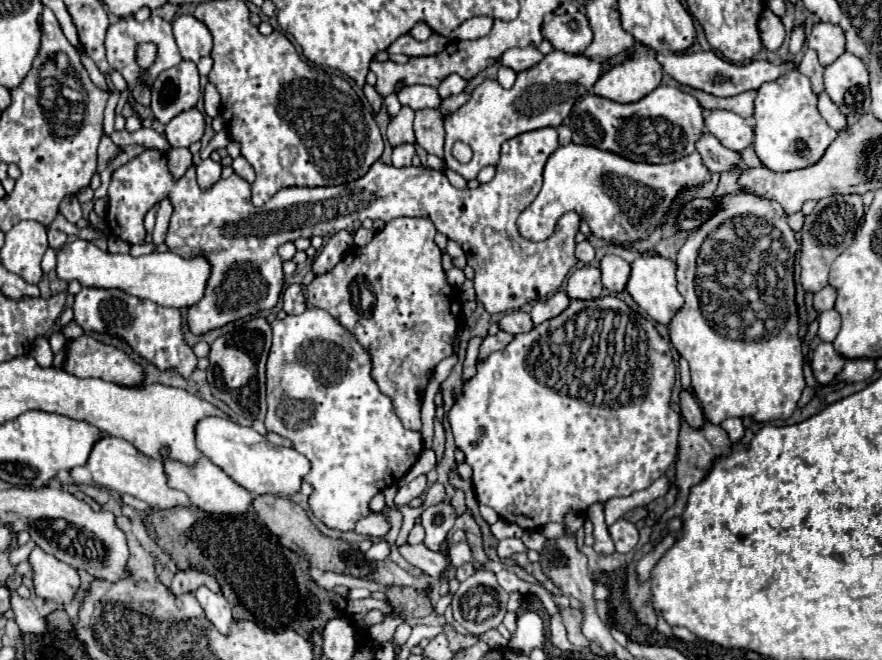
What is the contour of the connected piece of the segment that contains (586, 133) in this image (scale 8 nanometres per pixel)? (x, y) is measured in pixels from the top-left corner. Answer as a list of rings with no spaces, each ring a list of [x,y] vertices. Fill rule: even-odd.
[[[658,85],[634,103],[616,103],[588,93],[576,101],[568,127],[572,129],[572,141],[578,145],[592,145],[640,163],[670,163],[694,151],[694,143],[704,129],[704,117],[700,103],[690,93],[672,85]]]

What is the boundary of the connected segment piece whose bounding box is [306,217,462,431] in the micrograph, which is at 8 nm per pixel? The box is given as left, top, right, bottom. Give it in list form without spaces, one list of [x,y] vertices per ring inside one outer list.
[[[398,217],[386,223],[382,231],[364,247],[352,247],[342,261],[326,275],[314,277],[306,287],[306,299],[328,311],[342,327],[346,327],[364,349],[368,349],[372,361],[372,379],[380,391],[392,399],[396,415],[406,429],[420,431],[420,407],[422,393],[432,377],[434,367],[448,355],[452,355],[454,339],[458,333],[458,319],[462,313],[462,301],[458,291],[448,285],[442,269],[442,251],[434,243],[436,227],[424,217]]]

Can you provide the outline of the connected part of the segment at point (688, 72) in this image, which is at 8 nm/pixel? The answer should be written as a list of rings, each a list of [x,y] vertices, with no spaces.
[[[700,51],[700,53],[684,53],[684,55],[674,55],[674,53],[658,53],[658,61],[670,77],[674,77],[680,85],[690,85],[694,89],[718,95],[718,97],[730,97],[738,95],[750,89],[758,89],[766,81],[774,81],[782,73],[790,71],[790,63],[778,63],[772,65],[770,61],[750,61],[748,65],[738,65],[738,63],[728,63],[720,59],[714,51]]]

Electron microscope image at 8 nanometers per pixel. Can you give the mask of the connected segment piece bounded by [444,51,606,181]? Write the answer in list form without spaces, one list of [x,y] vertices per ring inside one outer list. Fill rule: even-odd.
[[[552,51],[538,65],[520,71],[512,89],[504,89],[500,87],[498,81],[486,79],[474,89],[472,99],[466,105],[444,117],[444,131],[446,131],[444,153],[448,167],[460,173],[466,181],[476,179],[482,167],[498,163],[500,147],[504,141],[526,131],[542,127],[558,127],[568,117],[574,101],[586,95],[586,91],[594,87],[604,69],[606,65],[602,61],[588,59],[584,55],[568,55],[564,51]],[[456,141],[464,141],[472,147],[474,155],[470,163],[462,165],[452,157],[452,145]]]

